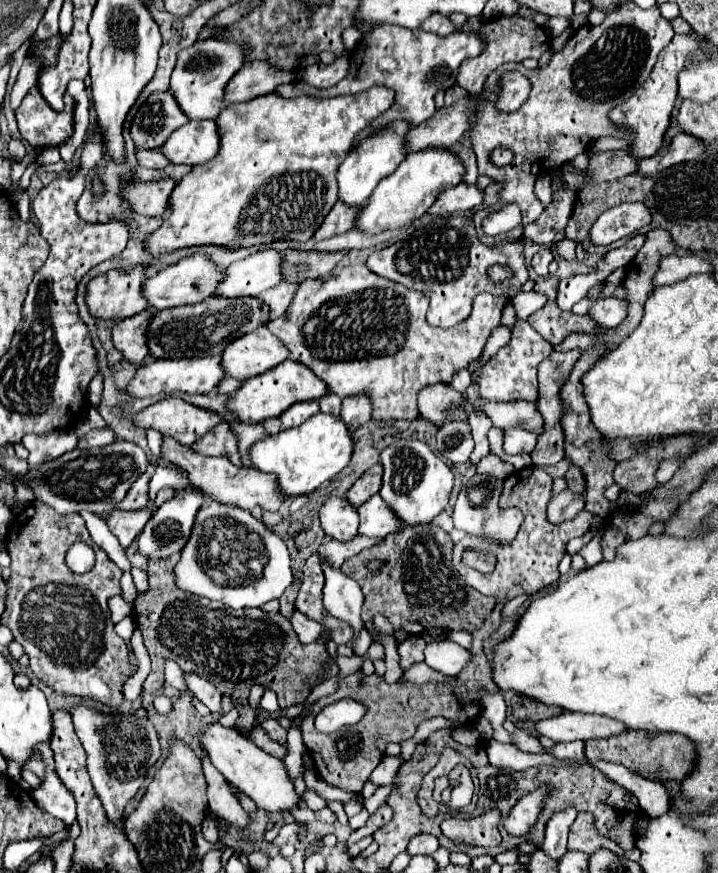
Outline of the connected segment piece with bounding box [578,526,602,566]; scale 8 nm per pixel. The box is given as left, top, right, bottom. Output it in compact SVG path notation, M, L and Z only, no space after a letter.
M596 526L594 528L594 538L578 552L588 566L594 566L594 564L600 564L602 562L602 552L600 552L600 538L602 538L602 526Z

